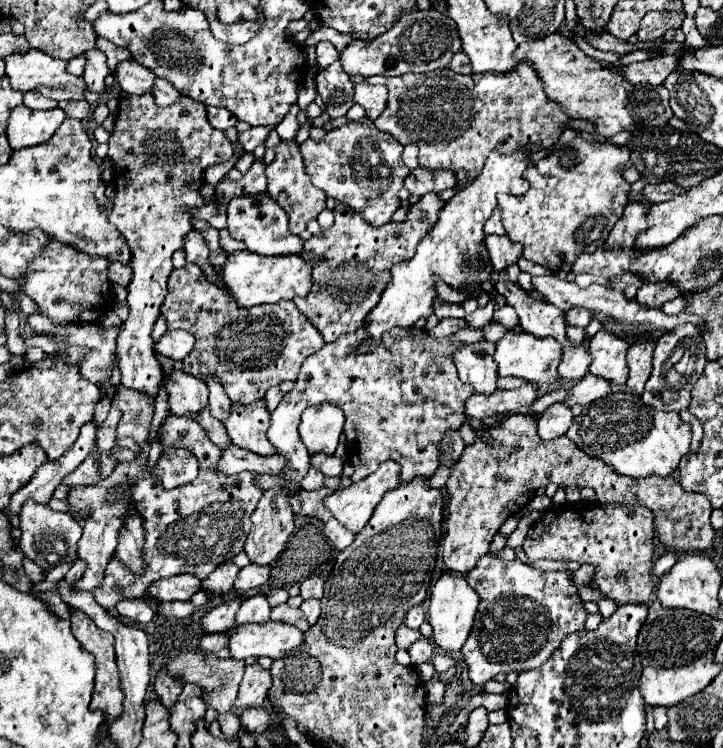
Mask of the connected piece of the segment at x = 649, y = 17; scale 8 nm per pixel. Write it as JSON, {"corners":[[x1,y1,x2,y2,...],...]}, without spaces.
{"corners":[[673,10,673,12,647,12,641,20,641,28,637,32,641,42,655,42,663,38,663,34,669,28,681,28,685,20,685,10]]}

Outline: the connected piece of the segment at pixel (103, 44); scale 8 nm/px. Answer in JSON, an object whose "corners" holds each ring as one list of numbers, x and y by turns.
{"corners":[[97,38,97,48,107,56,107,66,113,70,121,60,129,60,129,52,125,52,125,48,119,48,115,44,109,44,107,40,99,40]]}

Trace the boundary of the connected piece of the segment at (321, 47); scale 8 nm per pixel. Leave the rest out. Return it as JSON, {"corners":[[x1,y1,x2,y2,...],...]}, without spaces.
{"corners":[[319,42,317,44,317,64,319,68,327,68,337,60,337,50,331,42]]}

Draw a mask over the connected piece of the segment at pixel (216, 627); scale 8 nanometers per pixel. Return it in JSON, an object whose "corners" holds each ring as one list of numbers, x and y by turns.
{"corners":[[229,600,229,602,223,602,219,606,215,606,213,610,209,610,203,618,201,618,201,628,203,632,207,634,215,634,215,632,225,632,233,626,233,620,235,620,235,614,237,614,237,608,241,606,239,600]]}

